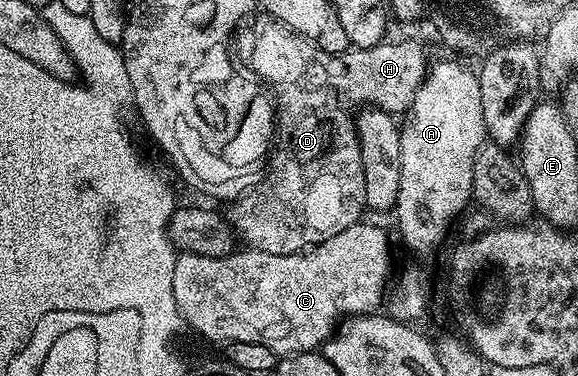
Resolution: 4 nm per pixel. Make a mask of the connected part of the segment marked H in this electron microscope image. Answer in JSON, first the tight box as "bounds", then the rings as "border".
{"bounds":[327,40,429,115],"border":[[[400,40],[392,45],[384,43],[368,49],[347,47],[340,52],[344,52],[340,57],[328,56],[327,72],[334,88],[349,100],[363,101],[359,103],[372,109],[382,109],[392,115],[406,114],[427,76],[429,60],[423,54],[424,46],[420,42]]]}

